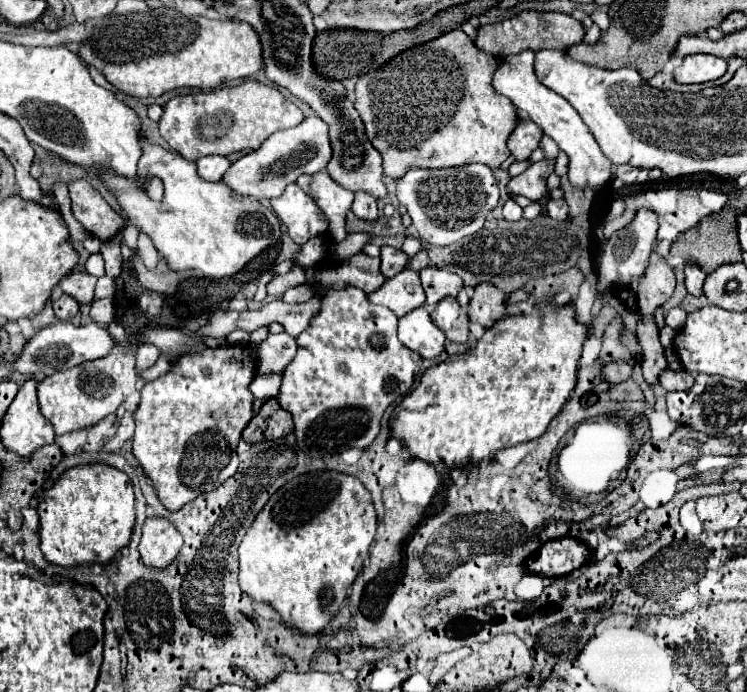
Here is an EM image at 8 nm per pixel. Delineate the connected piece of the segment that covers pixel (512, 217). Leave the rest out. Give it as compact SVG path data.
M507 201L505 205L503 205L503 217L507 219L507 221L519 221L521 219L521 207L515 203L515 201Z

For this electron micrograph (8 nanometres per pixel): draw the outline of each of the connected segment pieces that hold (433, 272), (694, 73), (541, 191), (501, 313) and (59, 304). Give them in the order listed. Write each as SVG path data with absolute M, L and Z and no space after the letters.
M427 267L421 273L421 283L427 295L427 305L435 305L437 301L441 301L443 297L449 295L457 295L459 289L463 287L463 281L445 269L437 269L437 267Z
M689 55L673 71L677 83L707 83L725 75L727 63L713 55Z
M541 159L537 163L531 163L525 173L513 177L507 185L509 195L525 195L531 201L541 201L547 199L549 189L547 189L547 177L555 169L555 159Z
M479 283L475 287L475 295L469 301L469 321L479 323L483 327L493 325L497 319L505 317L507 309L503 305L505 293L491 285L491 283Z
M63 295L61 299L53 301L53 311L61 321L69 321L73 317L77 317L79 313L79 303L71 297L71 295Z

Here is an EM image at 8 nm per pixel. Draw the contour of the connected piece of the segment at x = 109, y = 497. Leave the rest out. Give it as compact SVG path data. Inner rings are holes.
M89 463L67 469L51 489L39 495L39 537L47 561L71 567L81 563L111 563L115 553L131 539L135 523L131 479L105 463Z

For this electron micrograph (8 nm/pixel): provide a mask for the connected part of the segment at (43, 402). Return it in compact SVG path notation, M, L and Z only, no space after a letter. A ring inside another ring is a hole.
M111 323L109 331L119 341L117 349L109 357L87 361L69 371L53 373L39 381L39 407L47 421L53 423L55 435L65 435L79 429L89 429L111 415L131 393L135 393L135 351L127 347L127 335L119 323Z

